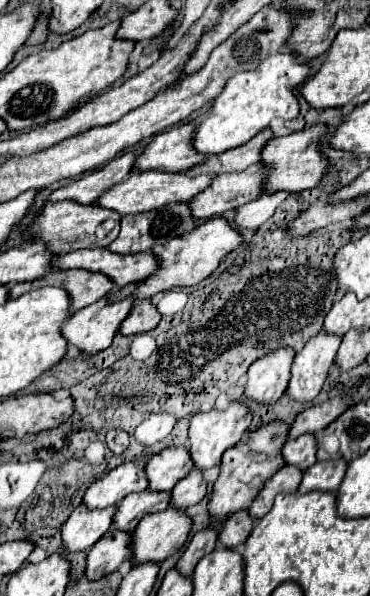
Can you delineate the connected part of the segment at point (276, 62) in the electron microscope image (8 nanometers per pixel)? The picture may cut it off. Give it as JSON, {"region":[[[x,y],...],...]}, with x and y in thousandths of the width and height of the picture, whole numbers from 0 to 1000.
{"region":[[[743,89],[695,116],[630,126],[603,156],[576,169],[565,196],[532,210],[522,247],[554,260],[586,260],[597,253],[662,243],[673,233],[684,233],[684,227],[727,213],[743,196],[797,200],[808,193],[808,169],[797,169],[797,156],[824,139],[835,122],[835,106],[814,102],[797,89]]]}

